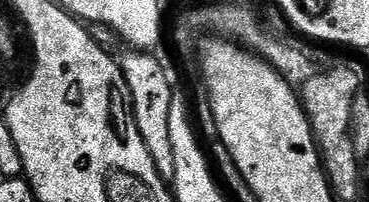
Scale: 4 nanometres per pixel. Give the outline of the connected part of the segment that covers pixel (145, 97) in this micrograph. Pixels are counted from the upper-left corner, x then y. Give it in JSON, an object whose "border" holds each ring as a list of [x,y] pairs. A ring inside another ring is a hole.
{"border":[[[127,50],[123,60],[121,56],[121,67],[131,95],[131,113],[135,116],[137,130],[141,130],[145,150],[149,150],[153,166],[157,166],[161,178],[168,182],[174,181],[173,141],[169,139],[169,106],[177,95],[176,89],[171,89],[171,80],[167,77],[162,62],[150,51]]]}

